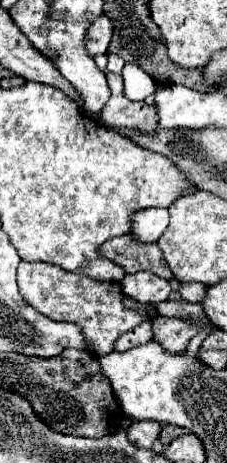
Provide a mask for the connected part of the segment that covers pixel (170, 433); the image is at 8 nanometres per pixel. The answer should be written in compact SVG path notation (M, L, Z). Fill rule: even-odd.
M161 424L161 434L159 434L159 442L163 444L163 446L167 446L167 444L171 444L177 436L181 436L181 434L185 434L185 432L189 432L189 430L185 430L185 428L181 428L181 426L171 426L171 424Z

